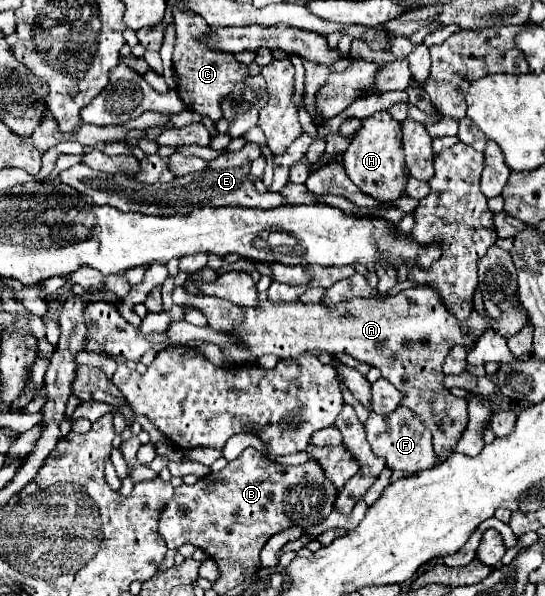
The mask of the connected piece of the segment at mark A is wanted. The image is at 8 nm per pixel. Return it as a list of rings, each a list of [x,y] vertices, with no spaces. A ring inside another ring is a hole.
[[[411,287],[405,289],[401,293],[397,293],[395,297],[377,297],[377,299],[353,299],[347,301],[345,307],[335,307],[335,311],[327,311],[321,303],[317,305],[303,305],[301,301],[295,303],[273,303],[269,299],[261,299],[261,305],[257,309],[245,309],[245,323],[235,327],[233,337],[237,341],[241,341],[243,345],[247,345],[247,349],[251,349],[251,353],[255,357],[273,353],[277,357],[299,357],[301,353],[327,353],[327,355],[337,355],[337,353],[349,353],[359,361],[365,361],[373,367],[377,367],[381,371],[381,377],[387,379],[391,385],[395,385],[403,397],[399,401],[401,407],[411,409],[421,423],[433,433],[433,447],[435,447],[435,455],[439,457],[439,461],[445,461],[453,455],[453,449],[457,445],[457,441],[461,439],[463,431],[467,429],[467,399],[457,399],[449,393],[449,389],[441,383],[443,379],[443,371],[441,365],[447,357],[447,353],[451,351],[453,345],[463,345],[463,347],[473,347],[473,343],[479,341],[479,337],[485,333],[487,327],[491,327],[495,333],[503,335],[505,339],[517,335],[525,323],[529,321],[529,313],[527,309],[523,309],[521,303],[509,307],[507,311],[501,313],[501,319],[493,319],[487,317],[483,313],[477,313],[475,309],[471,311],[469,319],[467,319],[467,327],[469,327],[469,335],[461,331],[461,325],[457,321],[457,317],[447,309],[445,301],[439,297],[439,293],[431,287]]]

